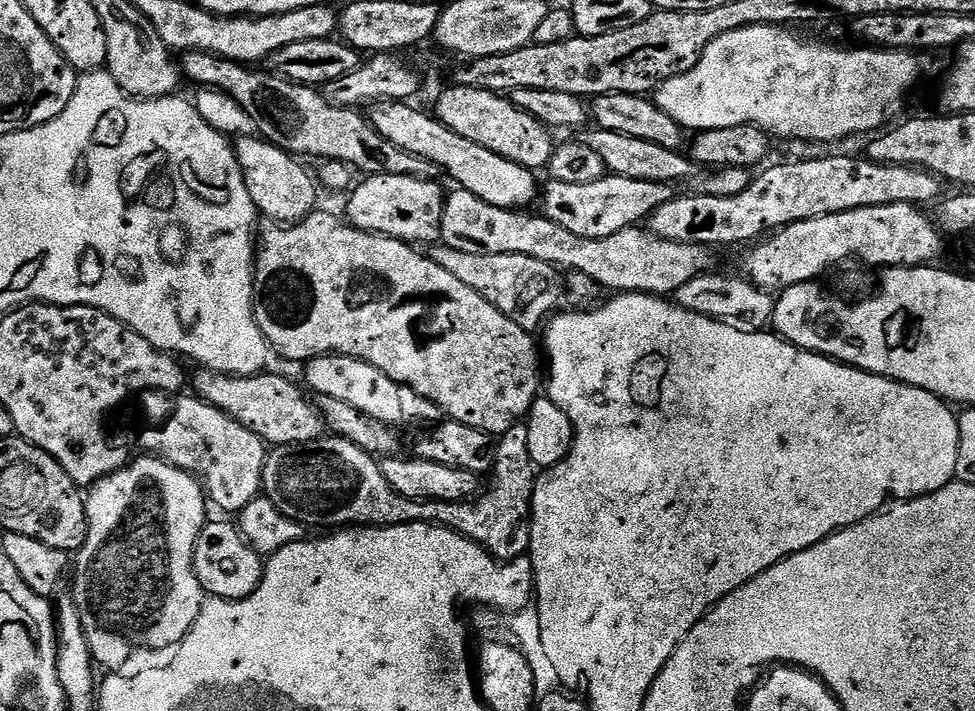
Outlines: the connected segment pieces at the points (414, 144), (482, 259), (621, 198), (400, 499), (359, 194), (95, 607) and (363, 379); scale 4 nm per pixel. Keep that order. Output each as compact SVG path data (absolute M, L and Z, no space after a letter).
M381 100L370 108L370 122L382 134L384 140L394 142L402 150L430 162L440 168L441 173L453 180L453 185L463 191L482 198L482 202L490 202L490 206L499 208L527 209L528 204L537 203L537 173L530 168L518 166L518 162L510 162L490 150L486 146L478 146L478 142L470 142L470 138L462 138L462 134L454 134L435 115L419 112L408 102L399 100Z
M443 242L437 243L430 255L435 264L442 266L442 270L450 270L458 282L470 286L470 290L486 298L490 306L531 333L535 333L536 328L543 329L565 299L565 285L556 265L538 262L538 258L522 254L466 254Z
M605 174L598 182L589 182L587 186L566 186L566 182L552 180L549 188L542 192L542 204L544 200L543 215L558 222L558 226L566 226L570 234L578 234L578 238L610 238L610 234L618 234L618 230L635 228L641 222L647 221L658 206L676 199L678 188L676 184L663 184L662 182L646 182L638 178L622 178Z
M517 422L499 437L496 450L496 464L492 467L490 479L478 498L446 502L445 500L410 500L398 494L386 482L377 457L360 449L352 441L340 436L325 434L319 440L305 444L276 446L265 455L264 473L260 479L262 492L281 514L305 529L344 530L349 526L387 526L390 524L437 524L448 528L459 536L465 536L492 555L496 560L507 562L529 555L532 547L532 495L536 489L538 469L530 458L528 425Z
M369 175L360 185L351 189L352 197L348 200L348 216L346 220L351 227L371 232L377 236L389 236L395 240L403 240L413 246L432 246L440 240L440 223L444 213L445 189L439 188L436 180L419 180L417 176L381 176Z
M141 455L142 458L133 459L131 463L109 476L103 476L97 484L87 489L84 501L84 516L88 519L88 537L84 539L84 545L75 553L76 577L72 580L72 600L76 603L76 612L80 615L79 631L86 638L88 648L92 651L92 659L99 667L106 664L118 664L124 661L125 653L137 644L162 645L168 641L176 640L180 633L191 623L197 608L197 600L200 600L200 593L197 592L196 581L192 579L189 571L189 556L191 555L192 534L197 534L198 527L204 527L208 522L208 516L204 510L206 505L206 493L201 481L190 472L183 472L180 468L174 468L164 463L159 458L151 455Z
M315 356L303 365L304 380L308 383L307 391L317 397L330 395L331 398L338 398L341 402L346 402L355 410L376 419L380 423L389 426L396 424L416 424L421 420L424 426L432 426L441 419L440 407L430 398L421 398L414 390L410 390L406 385L399 384L390 379L378 366L370 366L370 362L359 360L353 356Z

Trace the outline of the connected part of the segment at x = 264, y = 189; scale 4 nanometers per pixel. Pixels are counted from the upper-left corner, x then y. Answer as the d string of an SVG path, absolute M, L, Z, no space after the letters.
M256 134L237 135L234 147L236 161L244 172L246 190L250 190L250 198L261 217L269 216L270 219L276 220L272 222L280 226L292 226L288 224L296 224L311 214L312 207L316 204L318 184L315 179L312 181L308 177L307 170L300 165L303 163L297 157L276 144L269 144L267 140Z

